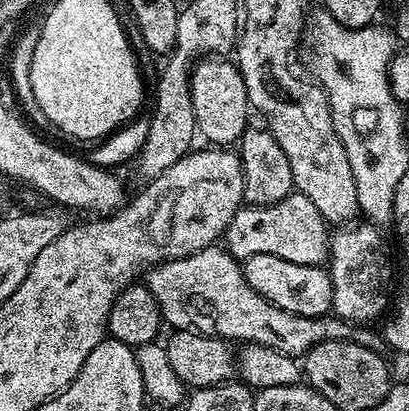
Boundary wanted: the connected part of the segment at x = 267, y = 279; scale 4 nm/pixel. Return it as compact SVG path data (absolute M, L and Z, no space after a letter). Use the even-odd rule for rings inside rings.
M260 253L256 257L244 260L242 272L248 285L252 285L252 289L256 289L260 297L272 301L272 305L280 309L288 309L288 313L296 313L309 319L319 319L321 315L331 314L332 281L325 266L296 265L293 261L284 261L284 257Z

